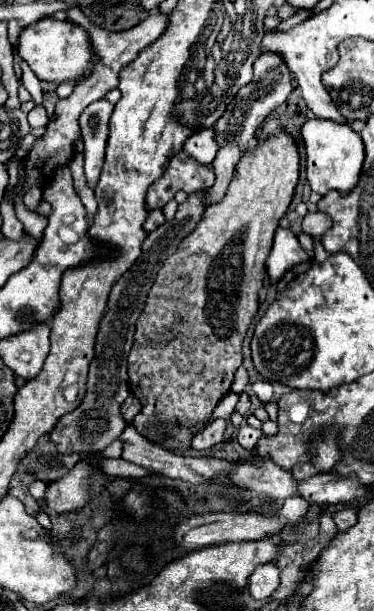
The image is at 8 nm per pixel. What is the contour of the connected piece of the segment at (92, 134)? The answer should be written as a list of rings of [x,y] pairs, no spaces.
[[[99,99],[91,103],[79,117],[83,131],[83,145],[85,145],[83,147],[85,177],[91,189],[95,189],[95,185],[99,183],[111,113],[113,113],[113,105],[107,99]]]

